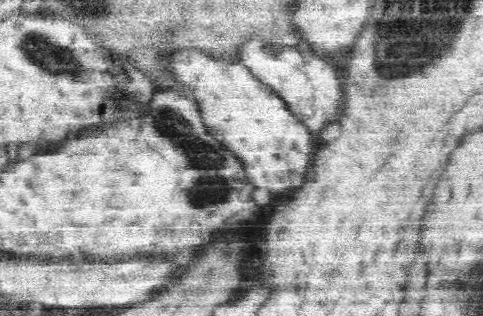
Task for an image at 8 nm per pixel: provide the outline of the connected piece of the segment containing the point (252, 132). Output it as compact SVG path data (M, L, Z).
M198 50L178 52L174 56L174 70L185 84L180 88L202 104L210 134L246 162L246 172L254 186L284 192L286 188L304 184L304 174L314 152L312 132L308 132L306 124L288 110L288 104L270 86L260 82L246 66L214 60Z

